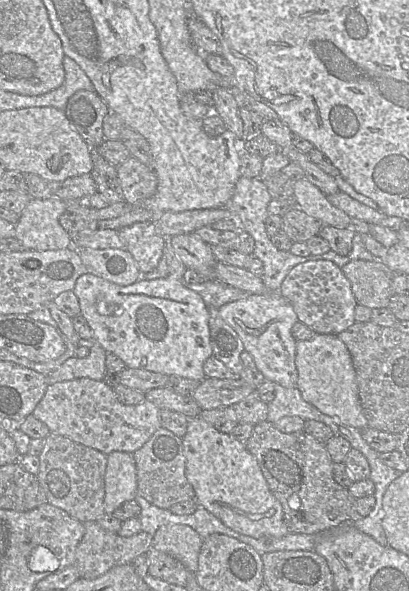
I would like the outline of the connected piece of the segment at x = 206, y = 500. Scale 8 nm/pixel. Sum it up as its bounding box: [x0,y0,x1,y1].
[182,416,289,538]

